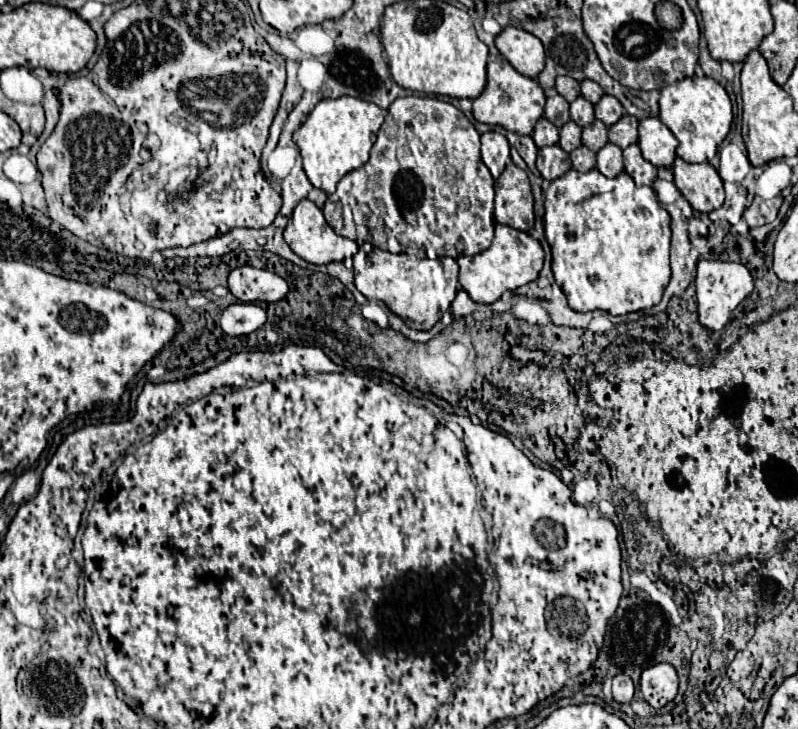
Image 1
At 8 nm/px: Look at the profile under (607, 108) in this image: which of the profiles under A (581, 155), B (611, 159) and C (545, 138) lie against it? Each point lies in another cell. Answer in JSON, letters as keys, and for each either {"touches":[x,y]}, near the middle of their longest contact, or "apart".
{"A":"apart","B":"apart","C":"apart"}

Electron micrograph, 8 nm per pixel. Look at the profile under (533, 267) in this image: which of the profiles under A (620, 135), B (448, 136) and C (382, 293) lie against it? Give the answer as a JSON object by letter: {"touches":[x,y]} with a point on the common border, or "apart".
{"A":"apart","B":{"touches":[480,251]},"C":{"touches":[458,273]}}

